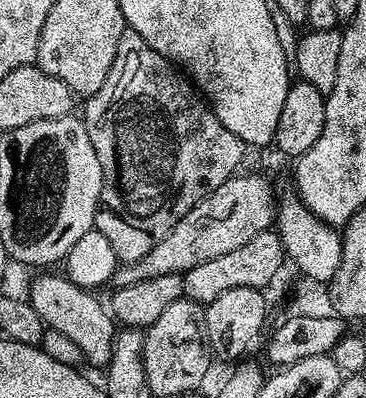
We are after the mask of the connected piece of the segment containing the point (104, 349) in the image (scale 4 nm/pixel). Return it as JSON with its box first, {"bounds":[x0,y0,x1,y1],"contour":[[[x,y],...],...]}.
{"bounds":[28,271,116,367],"contour":[[[42,271],[38,278],[30,285],[28,300],[32,307],[36,307],[36,315],[46,322],[49,328],[64,331],[68,339],[76,342],[80,347],[83,358],[94,365],[105,367],[110,363],[112,343],[116,332],[116,322],[107,306],[97,301],[95,294],[89,289],[82,289],[61,272]]]}

